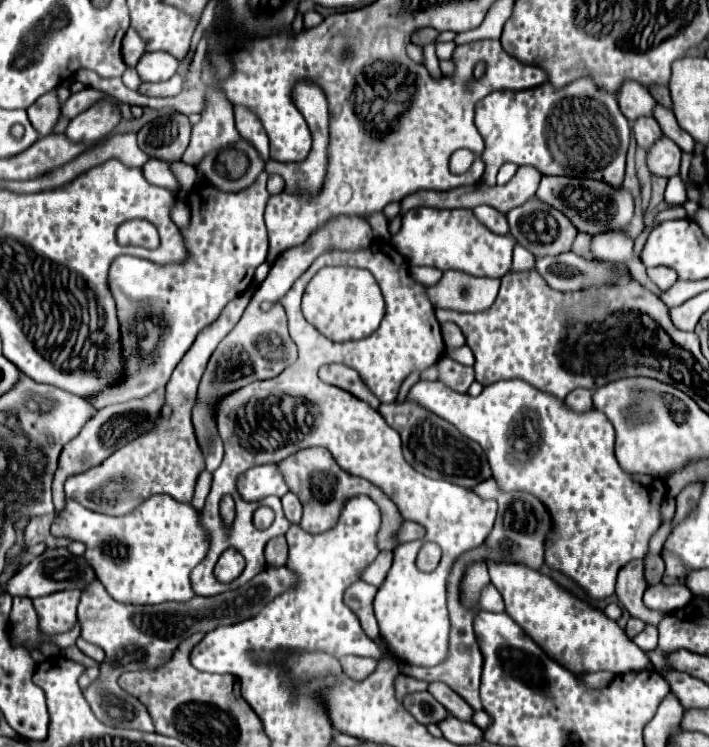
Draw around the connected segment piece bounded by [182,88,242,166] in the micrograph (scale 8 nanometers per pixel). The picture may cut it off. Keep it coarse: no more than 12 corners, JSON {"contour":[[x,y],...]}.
{"contour":[[208,88],[208,106],[192,128],[182,162],[240,140],[232,104]]}

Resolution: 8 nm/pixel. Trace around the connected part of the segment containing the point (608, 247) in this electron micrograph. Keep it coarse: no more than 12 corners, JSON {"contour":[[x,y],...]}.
{"contour":[[624,232],[592,238],[598,260],[624,264],[640,284],[660,292],[634,256],[634,240]]}

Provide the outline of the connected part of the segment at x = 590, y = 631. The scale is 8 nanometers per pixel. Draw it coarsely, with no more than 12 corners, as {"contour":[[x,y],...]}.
{"contour":[[490,562],[512,616],[570,672],[652,668],[614,620],[524,564]]}

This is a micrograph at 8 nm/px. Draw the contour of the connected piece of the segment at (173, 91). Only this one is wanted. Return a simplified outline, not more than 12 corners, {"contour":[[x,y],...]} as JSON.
{"contour":[[182,76],[166,82],[140,84],[146,96],[176,96],[182,92]]}

